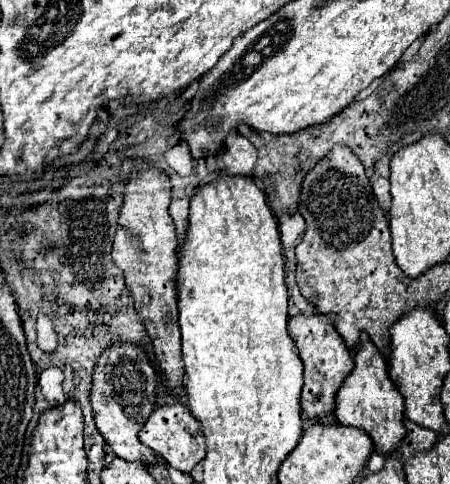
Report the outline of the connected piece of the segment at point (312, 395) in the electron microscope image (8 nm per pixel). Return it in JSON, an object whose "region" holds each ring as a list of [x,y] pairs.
{"region":[[[295,314],[289,318],[289,334],[299,348],[301,362],[305,366],[305,386],[301,392],[301,408],[309,418],[335,422],[333,416],[333,394],[345,376],[353,370],[351,350],[345,346],[339,332],[333,328],[333,320],[327,314]]]}

